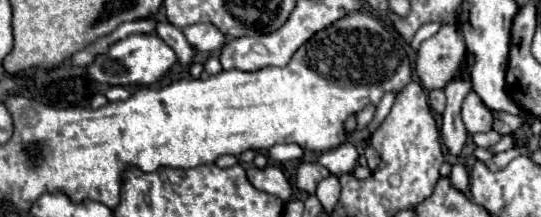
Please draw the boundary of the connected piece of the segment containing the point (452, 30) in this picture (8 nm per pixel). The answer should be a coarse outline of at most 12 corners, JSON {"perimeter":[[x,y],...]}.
{"perimeter":[[443,24],[417,52],[425,90],[445,90],[467,56],[463,32]]}

